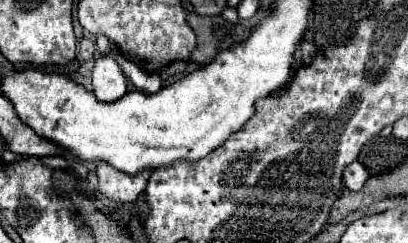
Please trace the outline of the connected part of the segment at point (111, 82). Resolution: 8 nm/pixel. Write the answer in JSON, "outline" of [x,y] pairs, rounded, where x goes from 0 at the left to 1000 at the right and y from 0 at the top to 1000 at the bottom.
{"outline":[[[240,235],[225,292],[225,366],[240,416],[275,424],[309,391],[309,317],[275,235]]]}

